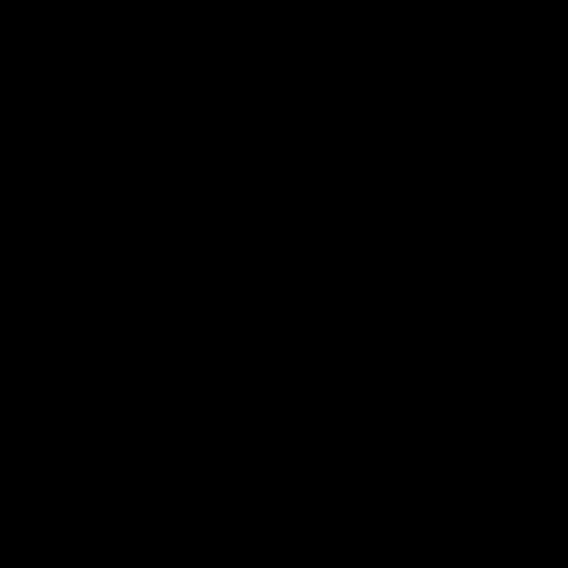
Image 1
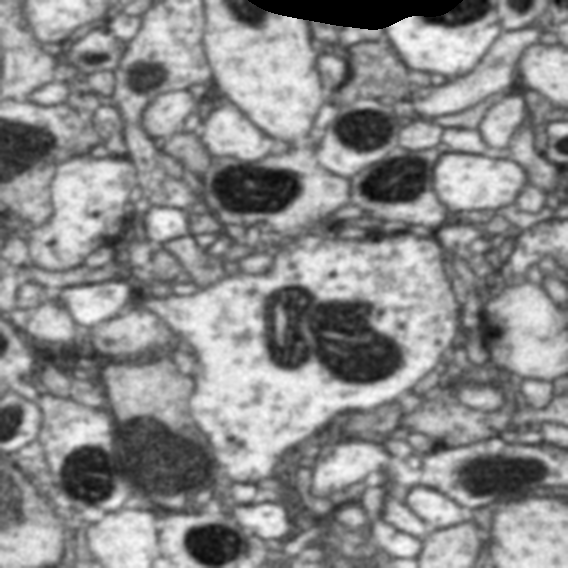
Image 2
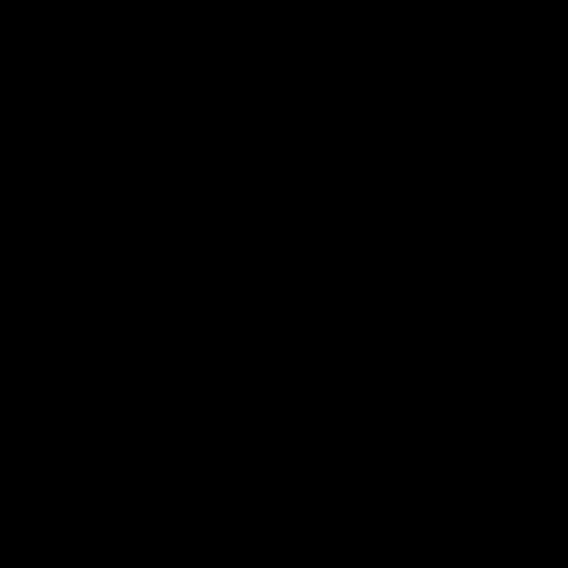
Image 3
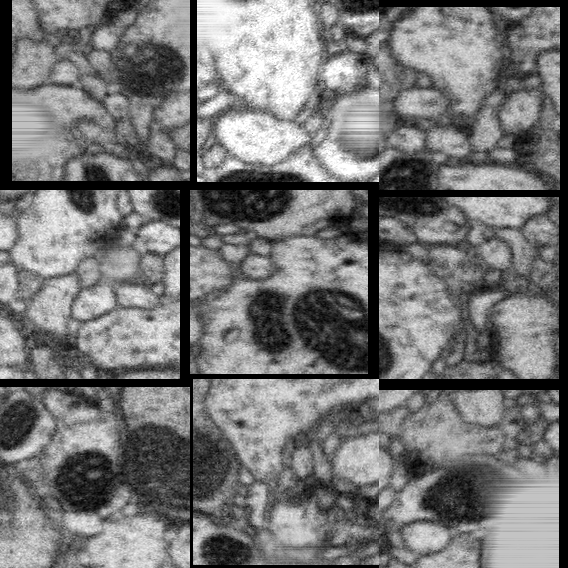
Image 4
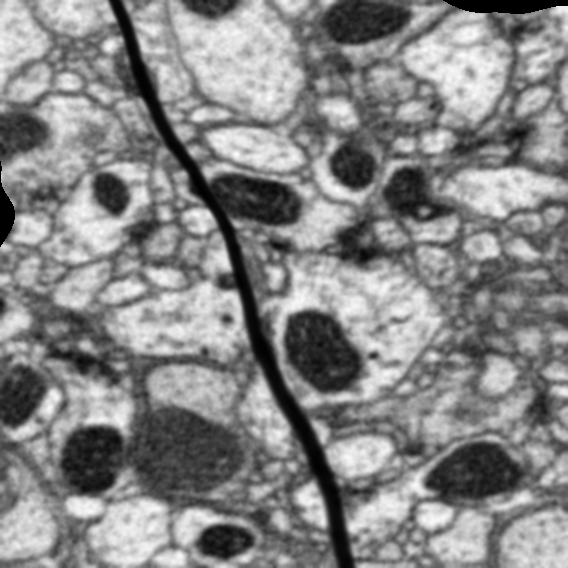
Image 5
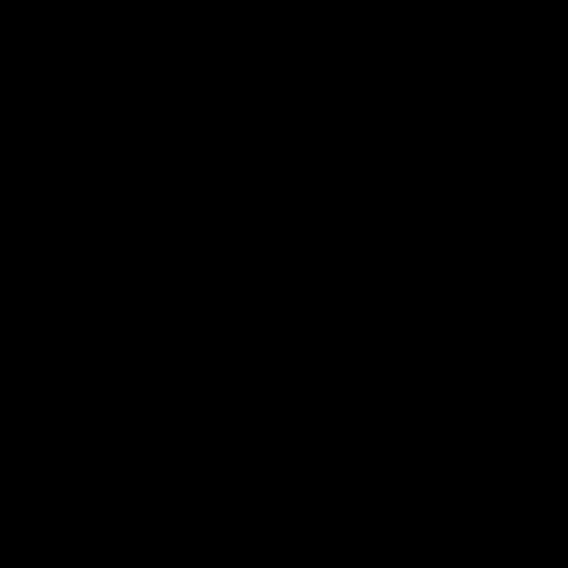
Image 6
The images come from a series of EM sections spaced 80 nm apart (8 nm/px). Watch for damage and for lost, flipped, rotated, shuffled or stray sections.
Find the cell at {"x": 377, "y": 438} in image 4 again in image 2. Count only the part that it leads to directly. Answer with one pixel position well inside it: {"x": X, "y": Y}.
{"x": 350, "y": 462}

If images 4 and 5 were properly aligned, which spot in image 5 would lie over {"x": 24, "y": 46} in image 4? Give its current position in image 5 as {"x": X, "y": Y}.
{"x": 22, "y": 55}

